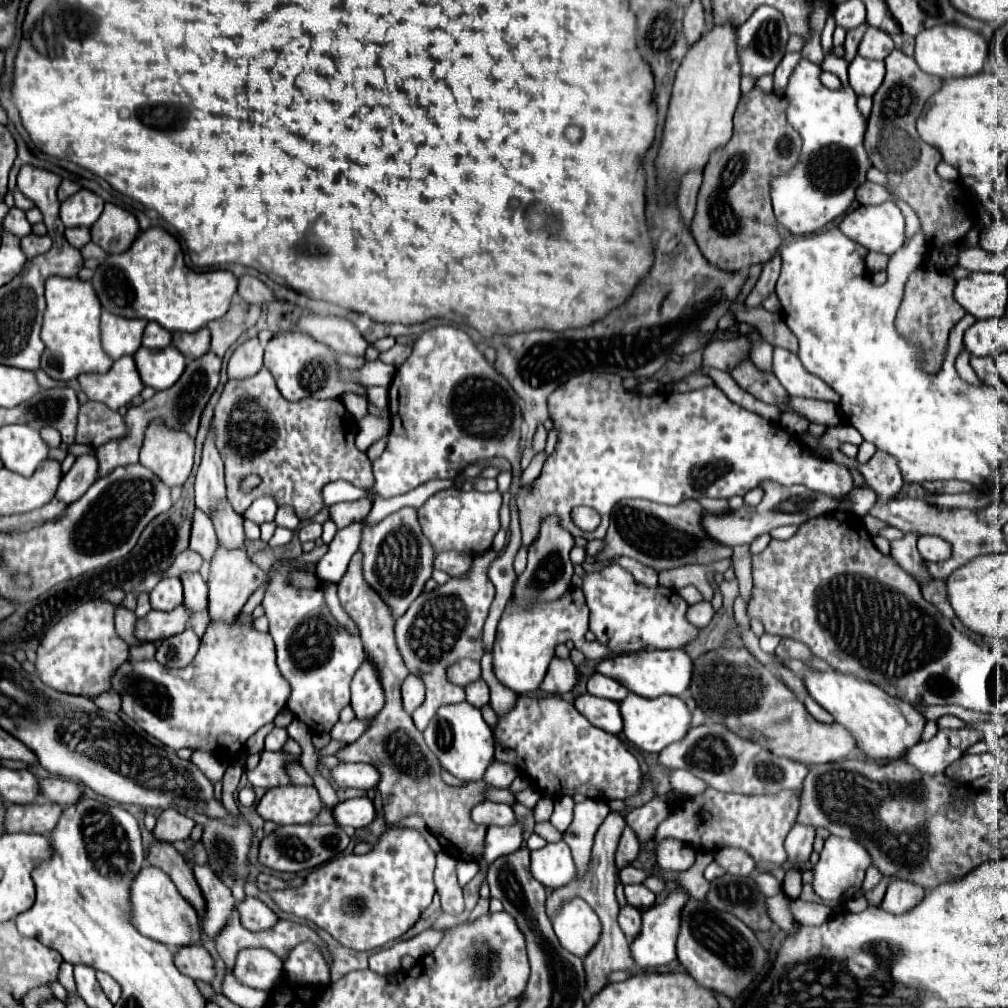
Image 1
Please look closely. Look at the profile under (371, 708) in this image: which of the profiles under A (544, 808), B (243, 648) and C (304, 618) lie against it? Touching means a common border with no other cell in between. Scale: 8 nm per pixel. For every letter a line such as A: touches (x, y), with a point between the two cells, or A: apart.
A: apart
B: apart
C: touches (352, 677)

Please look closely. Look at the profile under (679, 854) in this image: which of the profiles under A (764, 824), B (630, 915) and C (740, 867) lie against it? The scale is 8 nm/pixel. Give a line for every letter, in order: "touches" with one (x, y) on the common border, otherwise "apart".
A: touches (678, 840)
B: apart
C: apart

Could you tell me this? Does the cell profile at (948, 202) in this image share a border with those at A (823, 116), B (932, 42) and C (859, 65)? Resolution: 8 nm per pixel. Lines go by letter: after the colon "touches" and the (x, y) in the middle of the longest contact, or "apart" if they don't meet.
A: touches (863, 144)
B: touches (925, 72)
C: touches (883, 79)

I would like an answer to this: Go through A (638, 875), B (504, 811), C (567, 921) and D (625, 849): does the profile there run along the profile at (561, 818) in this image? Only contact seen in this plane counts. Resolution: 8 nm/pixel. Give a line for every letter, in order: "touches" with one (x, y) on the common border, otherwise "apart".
A: apart
B: apart
C: apart
D: apart

